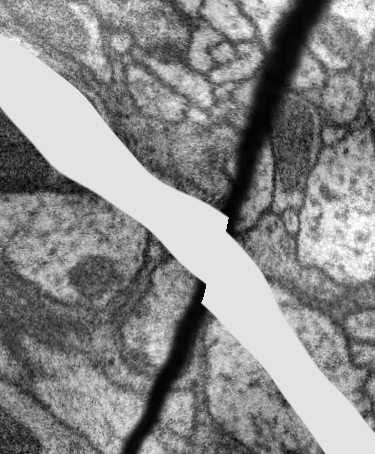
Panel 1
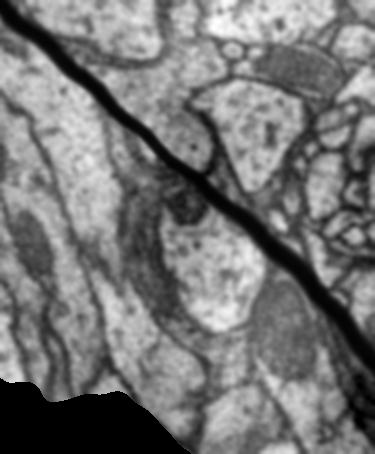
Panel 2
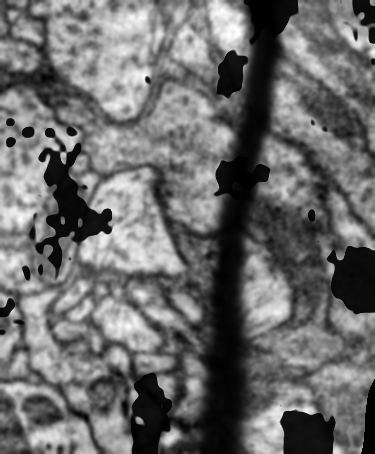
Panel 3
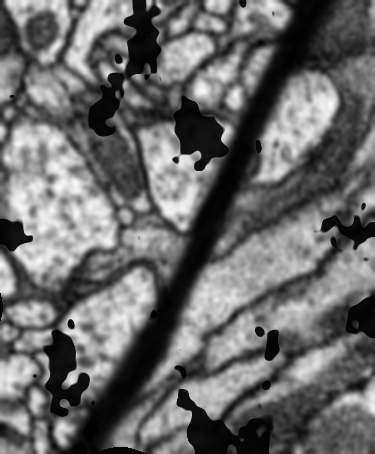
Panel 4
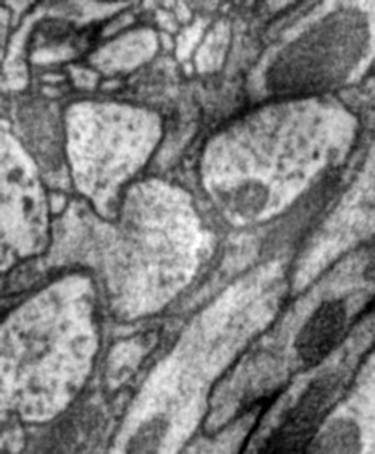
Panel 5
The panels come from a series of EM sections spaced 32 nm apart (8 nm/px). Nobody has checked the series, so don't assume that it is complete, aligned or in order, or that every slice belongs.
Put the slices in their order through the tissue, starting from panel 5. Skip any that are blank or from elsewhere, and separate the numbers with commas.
5, 1, 2, 3, 4

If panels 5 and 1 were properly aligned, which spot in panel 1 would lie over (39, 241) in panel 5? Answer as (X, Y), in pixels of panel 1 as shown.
(306, 253)

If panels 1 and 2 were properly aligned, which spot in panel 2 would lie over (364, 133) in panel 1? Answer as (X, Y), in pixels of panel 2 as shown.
(340, 11)

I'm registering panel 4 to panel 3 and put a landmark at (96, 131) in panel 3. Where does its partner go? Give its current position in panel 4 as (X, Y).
(126, 250)

